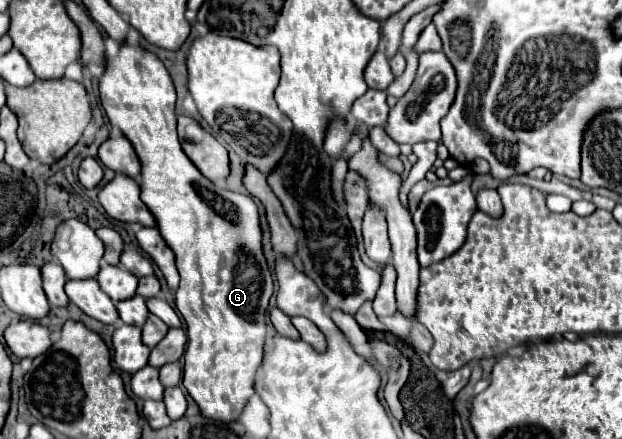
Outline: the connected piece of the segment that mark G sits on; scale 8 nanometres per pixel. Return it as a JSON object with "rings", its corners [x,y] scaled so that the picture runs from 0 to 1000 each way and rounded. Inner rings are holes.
{"rings":[[[206,96],[193,100],[190,123],[183,132],[170,132],[170,159],[161,178],[161,228],[177,282],[196,296],[228,369],[228,456],[248,487],[260,542],[283,579],[283,606],[289,620],[283,702],[299,733],[302,765],[296,802],[296,884],[334,957],[376,961],[408,902],[408,856],[421,829],[428,774],[424,715],[441,665],[437,624],[421,579],[415,474],[402,446],[341,419],[293,346],[283,310],[280,191],[251,123]]]}

